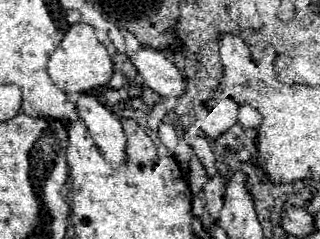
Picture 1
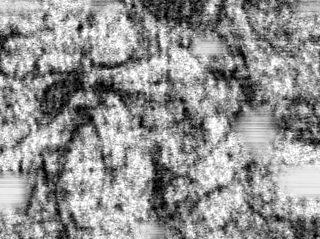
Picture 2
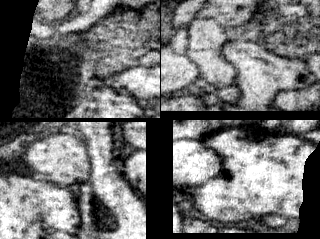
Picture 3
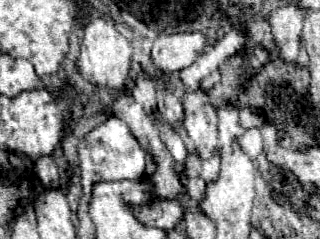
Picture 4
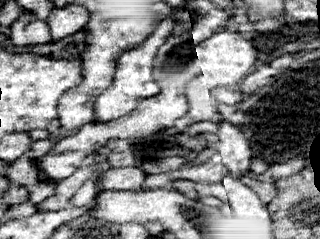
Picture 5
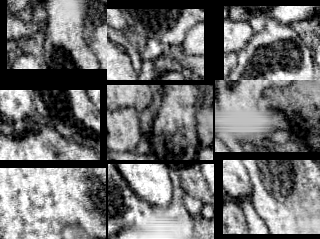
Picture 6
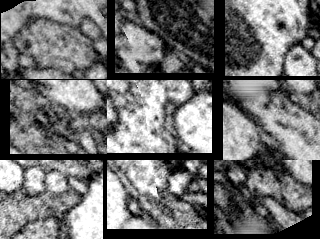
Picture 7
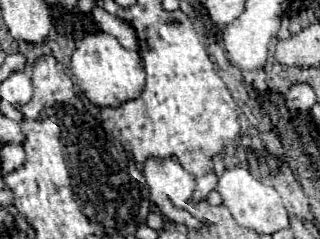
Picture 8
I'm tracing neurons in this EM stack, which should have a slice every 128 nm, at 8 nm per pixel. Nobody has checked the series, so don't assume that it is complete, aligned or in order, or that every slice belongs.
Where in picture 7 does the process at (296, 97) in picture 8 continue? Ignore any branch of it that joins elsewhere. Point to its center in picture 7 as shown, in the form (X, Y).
(32, 184)

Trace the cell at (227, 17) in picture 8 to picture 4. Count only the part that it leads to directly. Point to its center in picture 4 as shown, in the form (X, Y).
(171, 53)

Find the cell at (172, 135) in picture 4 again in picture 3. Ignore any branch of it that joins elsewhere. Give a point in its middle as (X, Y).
(261, 73)

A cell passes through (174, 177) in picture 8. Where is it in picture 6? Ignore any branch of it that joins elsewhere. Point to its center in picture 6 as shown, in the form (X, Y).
(148, 176)

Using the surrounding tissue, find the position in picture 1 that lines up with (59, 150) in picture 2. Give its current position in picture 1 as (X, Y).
(64, 184)

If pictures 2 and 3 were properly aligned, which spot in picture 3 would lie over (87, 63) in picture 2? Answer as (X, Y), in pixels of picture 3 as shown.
(79, 186)

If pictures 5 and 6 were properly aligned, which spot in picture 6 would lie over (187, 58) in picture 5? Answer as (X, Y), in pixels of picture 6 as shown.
(75, 115)

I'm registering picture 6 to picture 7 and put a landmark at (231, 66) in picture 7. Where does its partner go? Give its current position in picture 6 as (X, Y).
(78, 134)

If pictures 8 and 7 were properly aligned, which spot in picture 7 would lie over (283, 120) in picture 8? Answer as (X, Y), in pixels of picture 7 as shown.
(37, 171)

